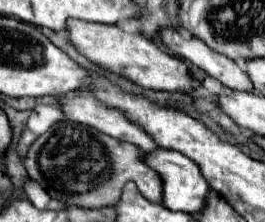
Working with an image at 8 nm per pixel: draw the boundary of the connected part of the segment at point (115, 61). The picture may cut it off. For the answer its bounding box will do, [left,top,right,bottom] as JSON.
[69,21,195,93]

